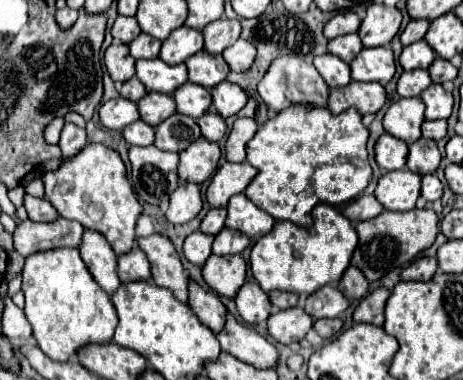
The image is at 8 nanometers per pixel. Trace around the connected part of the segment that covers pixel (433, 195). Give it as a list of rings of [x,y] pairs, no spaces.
[[[427,174],[423,176],[423,186],[421,186],[421,196],[427,202],[435,202],[443,196],[443,186],[439,182],[439,178],[435,174]]]

